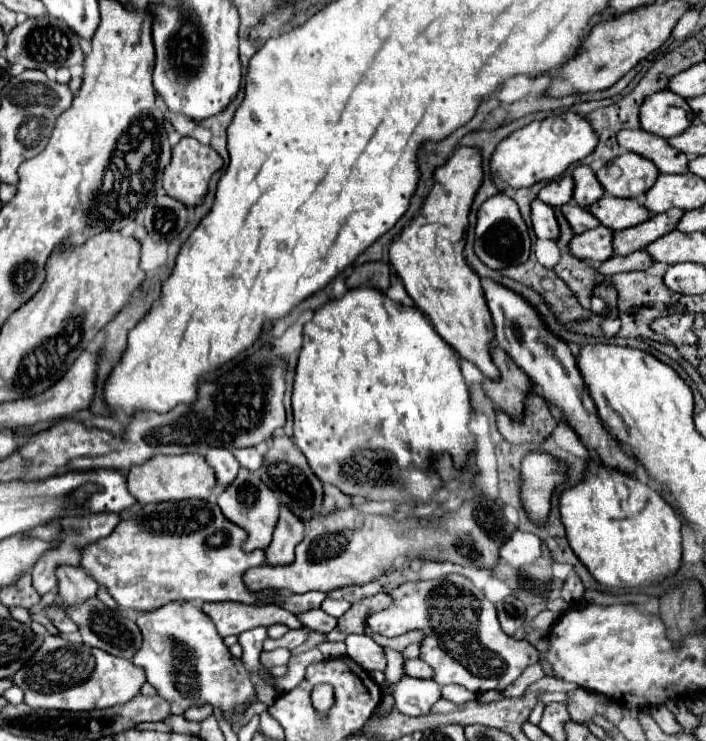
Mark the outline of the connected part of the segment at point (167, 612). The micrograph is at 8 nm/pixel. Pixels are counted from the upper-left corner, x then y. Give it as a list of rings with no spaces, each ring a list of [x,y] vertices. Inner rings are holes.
[[[168,603],[152,613],[140,613],[136,625],[142,631],[142,647],[132,663],[144,669],[146,681],[172,705],[174,715],[182,715],[194,703],[210,703],[222,711],[236,711],[234,721],[238,721],[244,705],[256,701],[242,661],[230,655],[202,609],[190,603]]]

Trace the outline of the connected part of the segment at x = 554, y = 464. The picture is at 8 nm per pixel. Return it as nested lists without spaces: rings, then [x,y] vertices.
[[[532,451],[532,453],[528,453],[528,455],[522,459],[520,479],[522,479],[522,485],[520,485],[520,501],[522,501],[522,507],[524,507],[524,511],[526,511],[526,515],[528,515],[528,519],[530,519],[532,523],[546,523],[546,519],[548,519],[548,515],[550,515],[550,497],[552,497],[554,489],[568,479],[566,465],[558,463],[558,461],[556,461],[552,455],[548,455],[548,453]]]

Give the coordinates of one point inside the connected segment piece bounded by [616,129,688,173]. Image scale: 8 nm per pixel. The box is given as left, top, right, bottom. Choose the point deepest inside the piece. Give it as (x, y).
(667, 160)

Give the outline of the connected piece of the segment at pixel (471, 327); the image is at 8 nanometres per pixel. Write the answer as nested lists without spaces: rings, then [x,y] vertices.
[[[470,147],[456,149],[452,153],[452,157],[442,167],[438,167],[434,171],[434,185],[432,185],[428,197],[424,199],[422,213],[418,217],[414,217],[412,223],[402,229],[400,239],[392,241],[388,255],[390,255],[390,265],[394,267],[398,277],[402,279],[408,295],[416,301],[416,307],[430,319],[436,333],[446,343],[450,343],[458,351],[460,357],[472,361],[486,377],[496,379],[498,369],[494,367],[490,353],[488,353],[490,343],[494,341],[494,333],[490,331],[490,311],[486,307],[480,277],[468,267],[468,263],[462,257],[470,205],[472,205],[472,199],[474,199],[480,183],[482,183],[482,165],[480,163],[482,163],[482,159],[480,159],[478,151],[474,151]]]

